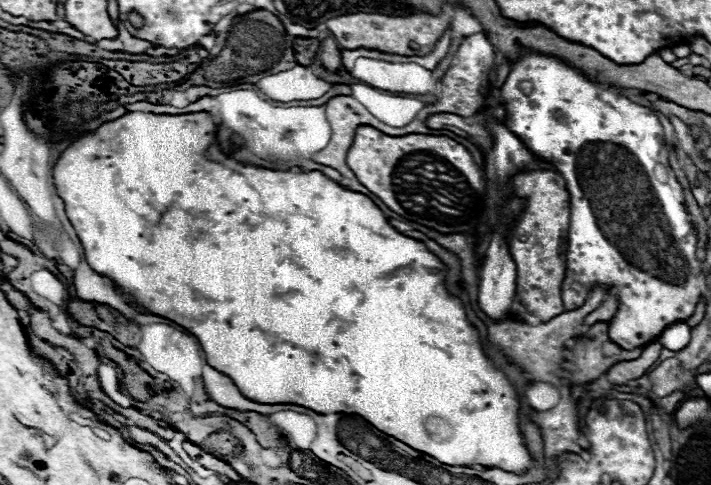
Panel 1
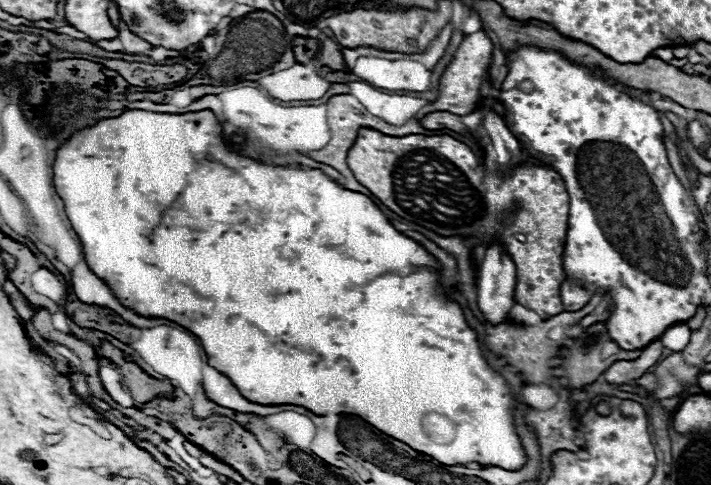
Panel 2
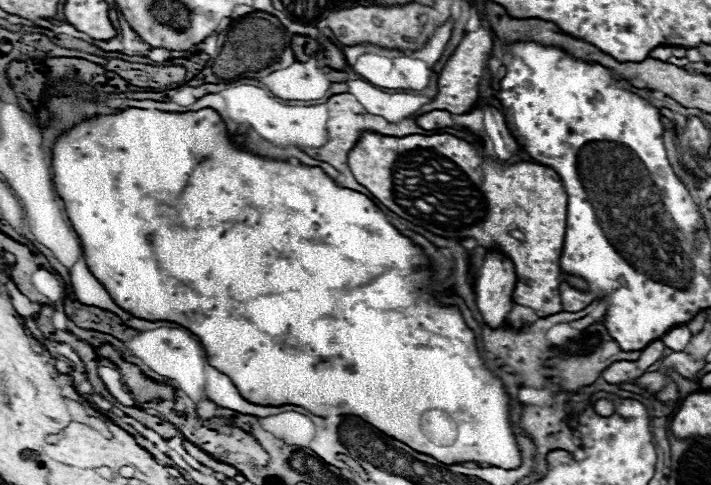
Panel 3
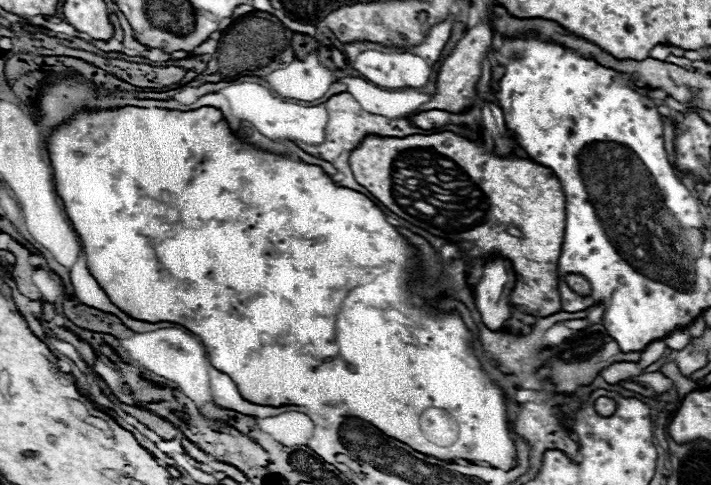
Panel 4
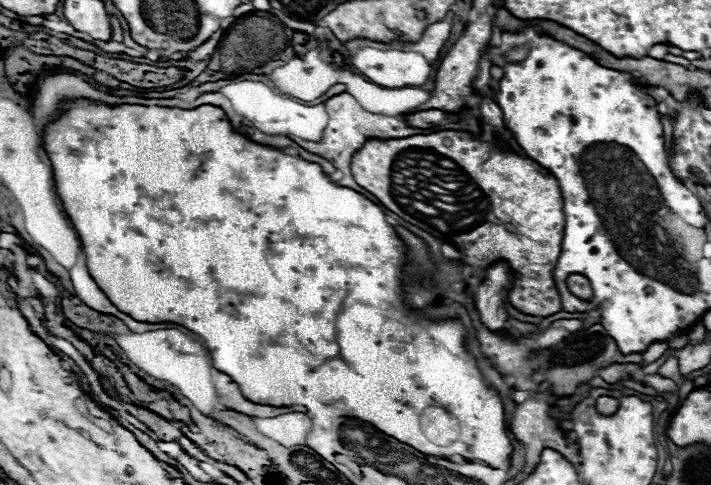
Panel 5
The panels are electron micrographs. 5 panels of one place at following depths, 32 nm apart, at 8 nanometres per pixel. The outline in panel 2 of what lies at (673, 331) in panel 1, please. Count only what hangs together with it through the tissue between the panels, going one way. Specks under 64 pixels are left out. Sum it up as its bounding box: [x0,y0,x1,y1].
[660,324,690,352]

